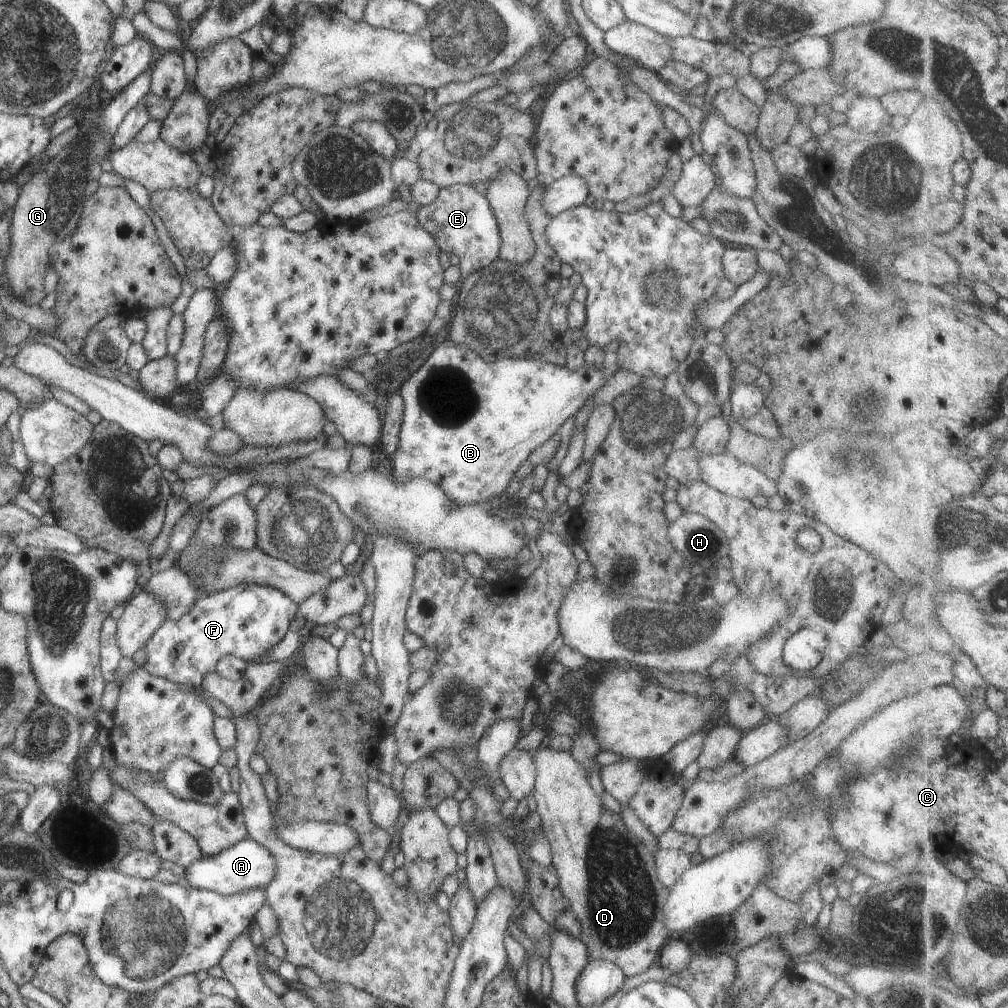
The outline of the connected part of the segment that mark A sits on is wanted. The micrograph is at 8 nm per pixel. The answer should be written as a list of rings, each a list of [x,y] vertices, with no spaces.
[[[244,838],[236,844],[210,856],[201,856],[184,867],[184,884],[195,889],[211,891],[216,895],[237,895],[265,886],[274,878],[274,859],[266,849],[253,840]]]

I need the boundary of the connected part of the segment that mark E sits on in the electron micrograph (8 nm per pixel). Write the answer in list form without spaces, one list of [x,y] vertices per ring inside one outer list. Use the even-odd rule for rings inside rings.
[[[450,185],[439,188],[435,200],[417,210],[416,220],[434,239],[440,251],[459,259],[460,280],[490,266],[498,258],[500,235],[496,219],[484,195],[474,187]]]

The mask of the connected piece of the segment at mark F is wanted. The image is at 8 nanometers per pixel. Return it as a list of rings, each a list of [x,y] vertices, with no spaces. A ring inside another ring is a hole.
[[[239,584],[217,593],[199,597],[186,614],[177,620],[165,619],[149,636],[145,647],[145,662],[141,666],[149,675],[168,682],[196,687],[205,674],[215,671],[217,662],[226,655],[243,660],[247,665],[259,661],[288,632],[289,622],[296,616],[297,605],[275,588],[264,585]]]

